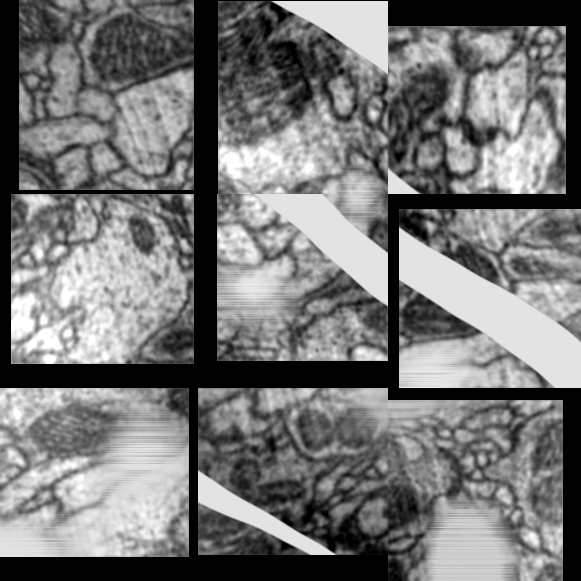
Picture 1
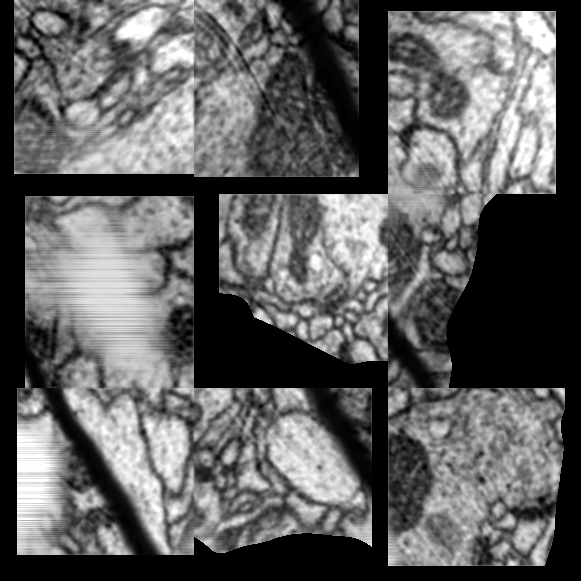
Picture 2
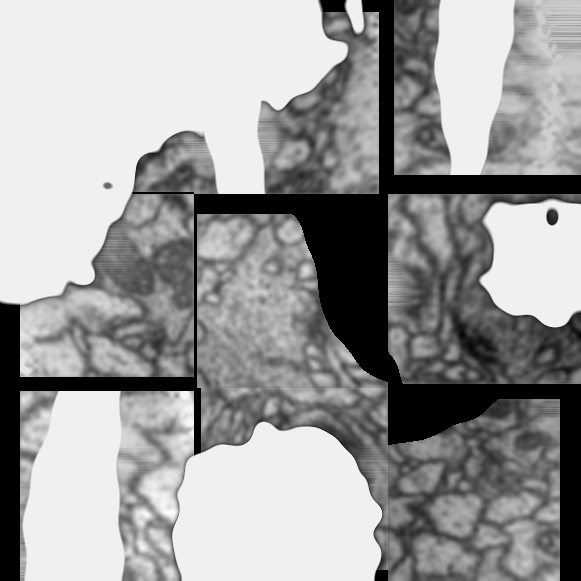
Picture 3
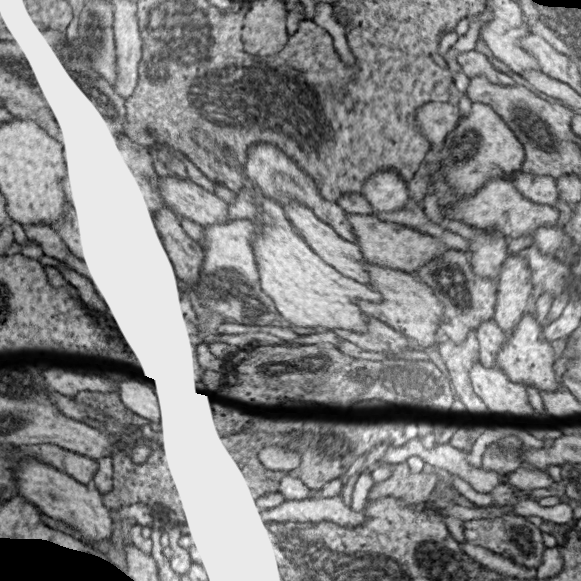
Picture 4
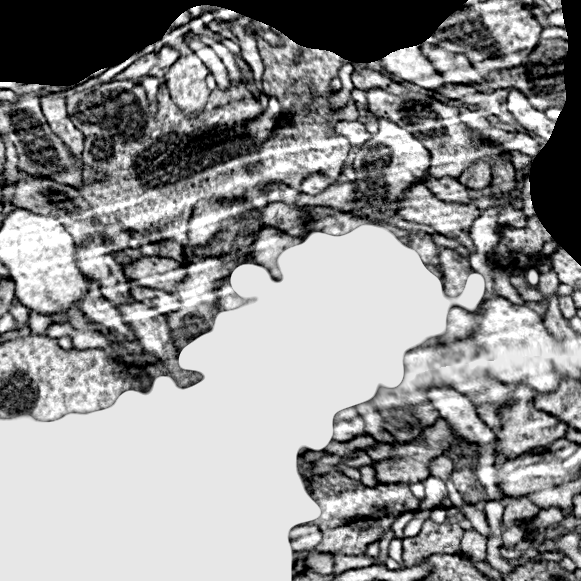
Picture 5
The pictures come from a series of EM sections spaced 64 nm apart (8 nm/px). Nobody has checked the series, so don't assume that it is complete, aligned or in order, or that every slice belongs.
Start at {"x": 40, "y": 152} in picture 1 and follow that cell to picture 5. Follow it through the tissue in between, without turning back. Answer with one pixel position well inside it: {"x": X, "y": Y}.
{"x": 159, "y": 274}

